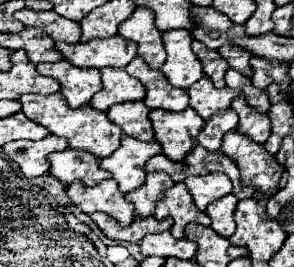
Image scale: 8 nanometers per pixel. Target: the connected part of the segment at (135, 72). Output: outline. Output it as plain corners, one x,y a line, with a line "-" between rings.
135,57
125,67
125,71
145,85
147,95
145,95
143,101
147,103
149,109
181,111
181,109
189,107
189,95
187,95
187,91
171,87
169,81
165,79
165,75
161,71
157,71
157,69
149,69
147,63
141,57

